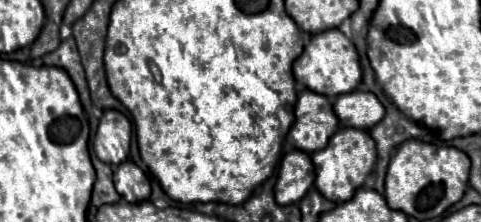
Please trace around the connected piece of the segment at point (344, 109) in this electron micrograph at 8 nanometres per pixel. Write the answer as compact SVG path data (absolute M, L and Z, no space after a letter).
M354 90L342 94L334 102L334 112L342 126L370 130L384 118L384 106L372 92Z

